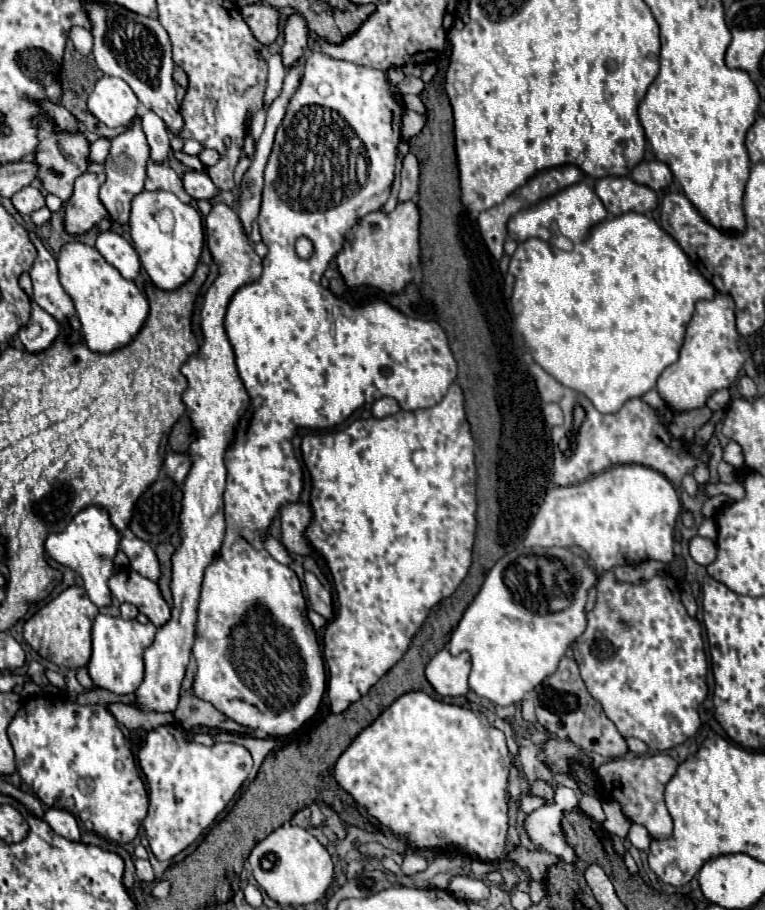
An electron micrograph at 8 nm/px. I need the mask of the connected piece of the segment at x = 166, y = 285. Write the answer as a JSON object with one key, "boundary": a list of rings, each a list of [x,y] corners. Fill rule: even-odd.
{"boundary":[[[143,190],[131,200],[131,218],[129,218],[129,230],[133,246],[139,254],[141,266],[147,270],[151,282],[161,290],[173,290],[185,284],[199,264],[199,256],[203,250],[203,220],[199,212],[191,204],[183,204],[175,194],[165,190]],[[161,208],[169,208],[175,216],[175,226],[171,232],[163,234],[159,230],[159,224],[155,220],[155,212]]]}

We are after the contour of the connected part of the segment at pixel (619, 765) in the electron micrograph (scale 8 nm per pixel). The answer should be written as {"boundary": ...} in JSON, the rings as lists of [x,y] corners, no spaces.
{"boundary":[[[651,754],[651,756],[635,756],[635,758],[619,758],[611,760],[597,768],[597,774],[603,782],[603,788],[615,790],[615,800],[623,806],[623,814],[637,824],[643,824],[651,836],[665,838],[673,830],[671,816],[665,808],[663,790],[667,782],[675,776],[677,762],[669,754]]]}

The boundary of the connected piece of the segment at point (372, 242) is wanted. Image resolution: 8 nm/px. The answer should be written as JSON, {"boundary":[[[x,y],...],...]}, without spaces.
{"boundary":[[[398,158],[391,195],[387,204],[383,206],[385,212],[375,210],[375,212],[369,212],[365,218],[361,218],[357,226],[351,230],[351,234],[347,236],[343,250],[335,256],[337,268],[343,274],[349,288],[371,286],[387,294],[393,294],[393,292],[401,292],[405,284],[413,280],[413,272],[419,262],[419,208],[415,200],[397,204],[401,185],[401,168],[402,161]]]}

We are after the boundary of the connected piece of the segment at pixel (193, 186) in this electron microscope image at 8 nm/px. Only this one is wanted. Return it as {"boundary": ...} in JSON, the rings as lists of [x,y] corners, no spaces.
{"boundary":[[[189,170],[183,174],[183,188],[193,200],[211,200],[217,194],[217,186],[205,172]]]}

